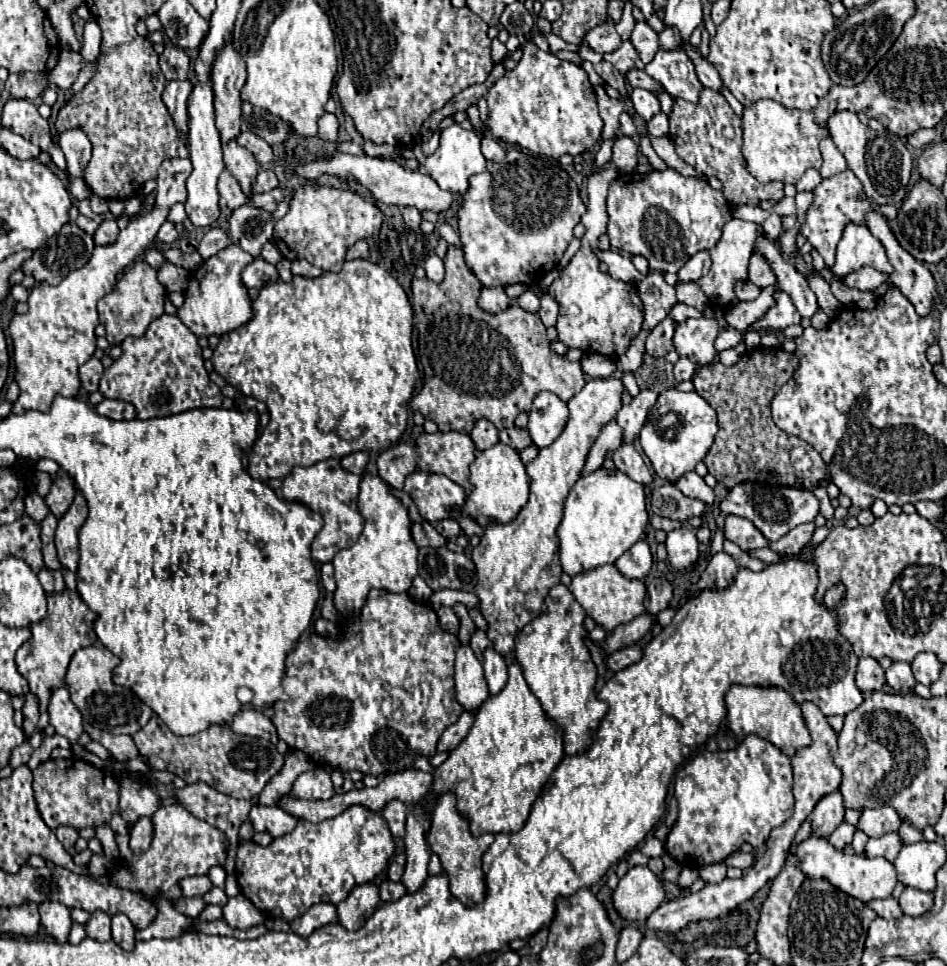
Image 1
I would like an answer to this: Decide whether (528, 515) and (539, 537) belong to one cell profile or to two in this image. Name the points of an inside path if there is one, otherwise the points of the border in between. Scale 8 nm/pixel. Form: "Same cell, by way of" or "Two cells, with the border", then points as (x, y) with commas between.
Same cell, by way of (533, 527)

